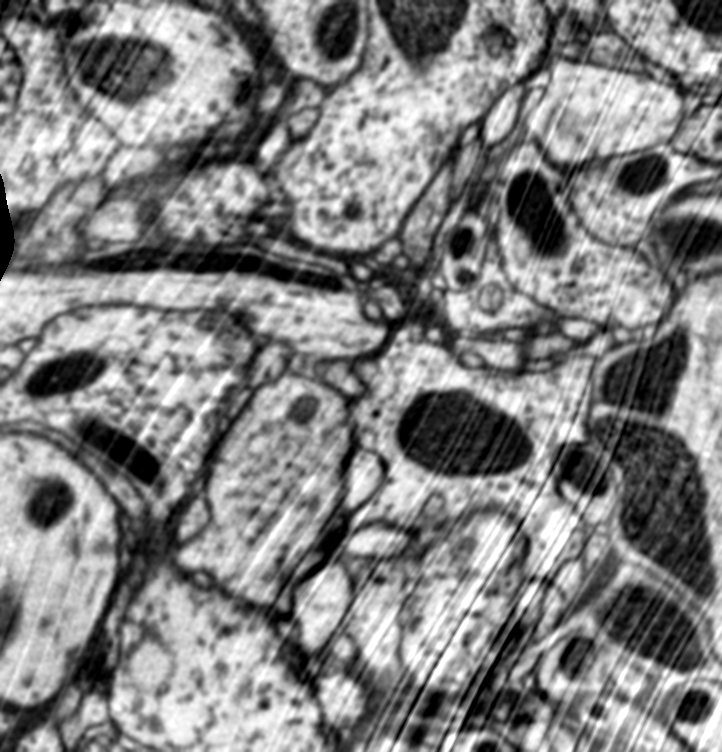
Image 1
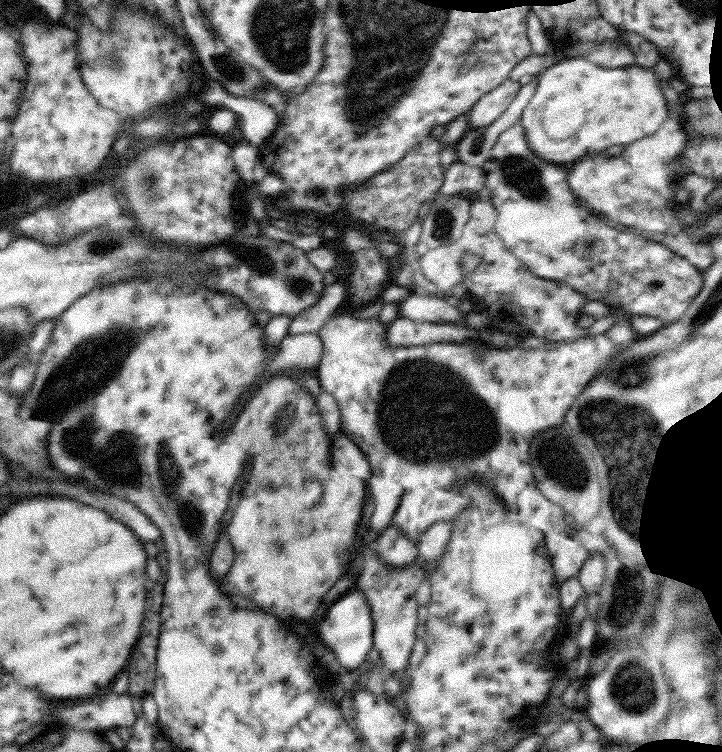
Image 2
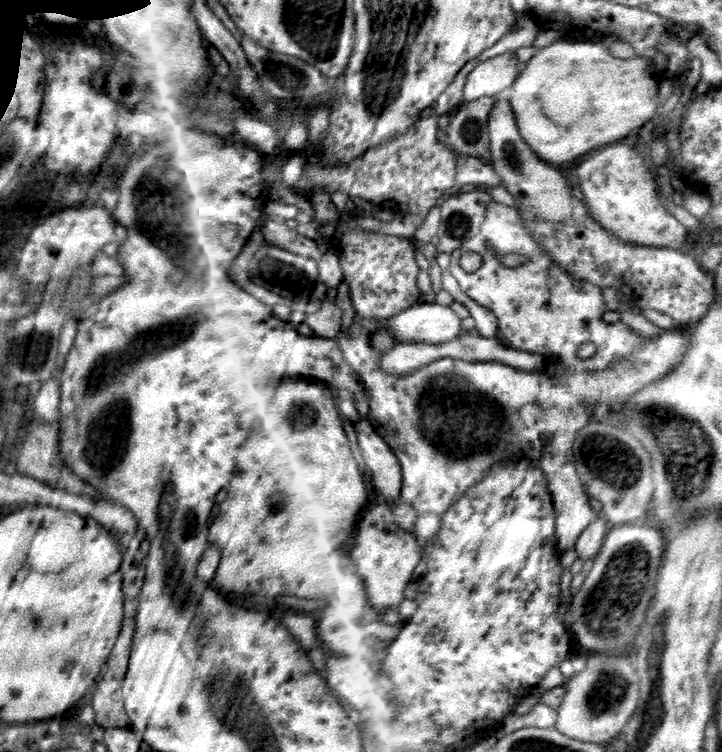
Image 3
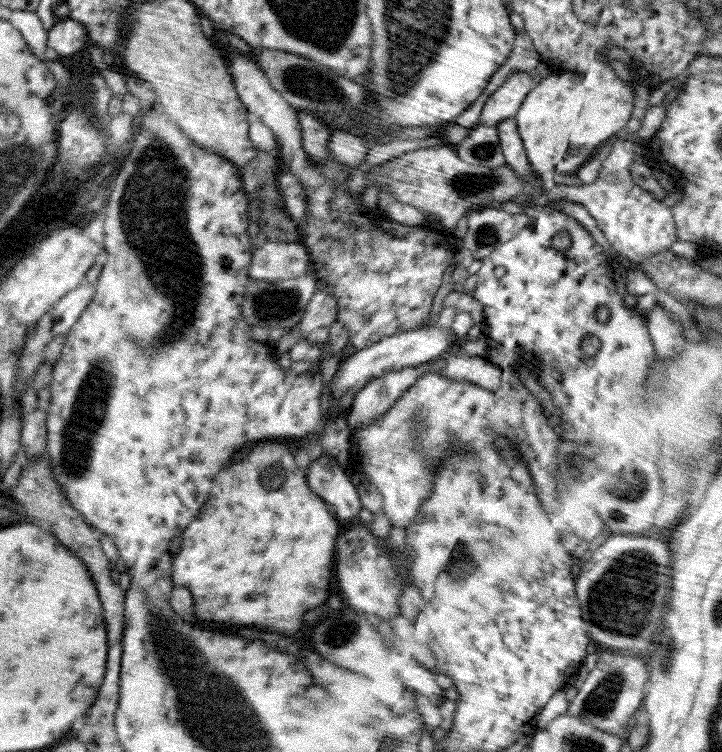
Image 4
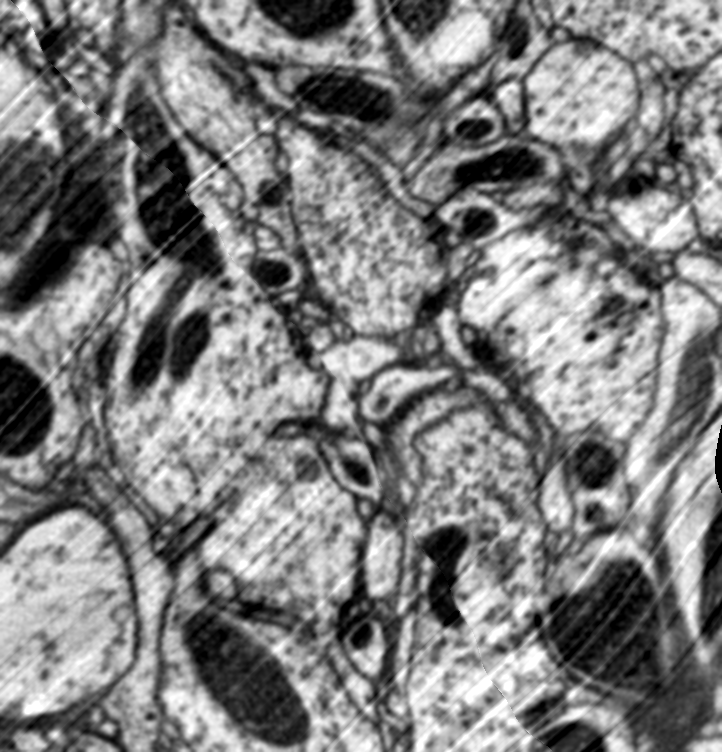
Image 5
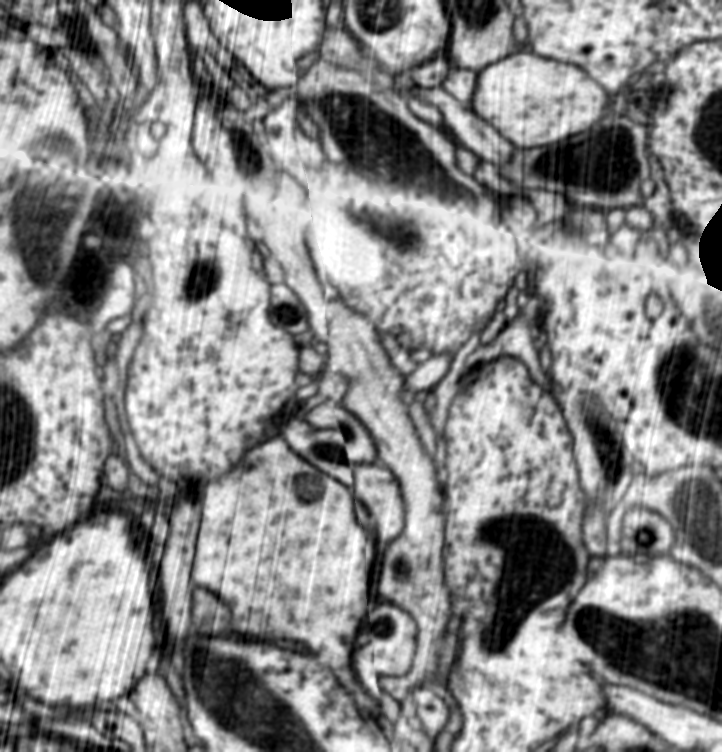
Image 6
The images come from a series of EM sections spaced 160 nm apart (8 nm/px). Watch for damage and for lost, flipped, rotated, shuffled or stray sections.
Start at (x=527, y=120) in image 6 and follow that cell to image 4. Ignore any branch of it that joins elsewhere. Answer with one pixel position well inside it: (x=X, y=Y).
(x=566, y=124)

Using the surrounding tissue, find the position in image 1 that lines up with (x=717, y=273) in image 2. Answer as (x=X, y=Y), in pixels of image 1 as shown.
(x=696, y=279)

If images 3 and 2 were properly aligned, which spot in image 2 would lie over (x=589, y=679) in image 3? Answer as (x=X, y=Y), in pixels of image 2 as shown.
(x=619, y=700)

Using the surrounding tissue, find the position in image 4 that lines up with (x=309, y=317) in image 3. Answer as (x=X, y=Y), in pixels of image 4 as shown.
(x=296, y=352)

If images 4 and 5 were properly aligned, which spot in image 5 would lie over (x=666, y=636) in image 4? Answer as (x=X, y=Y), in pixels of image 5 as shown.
(x=655, y=662)

